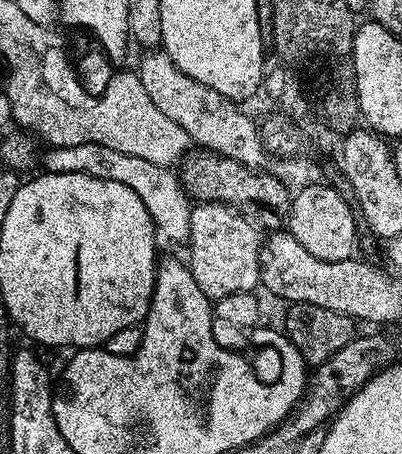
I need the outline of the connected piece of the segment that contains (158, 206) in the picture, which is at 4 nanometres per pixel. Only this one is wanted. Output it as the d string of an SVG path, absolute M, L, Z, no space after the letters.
M86 142L82 146L66 146L65 148L49 147L42 156L44 172L54 174L90 174L90 178L106 178L106 182L122 182L129 190L134 190L142 202L146 202L146 210L150 210L150 218L156 223L156 231L172 244L182 245L190 235L190 220L193 201L188 199L186 190L180 185L180 177L172 168L163 168L154 162L145 162L143 158L134 158L134 154L122 154L122 150L110 150L110 146L102 146L94 142Z

